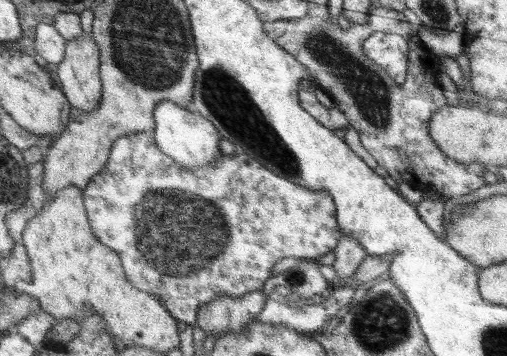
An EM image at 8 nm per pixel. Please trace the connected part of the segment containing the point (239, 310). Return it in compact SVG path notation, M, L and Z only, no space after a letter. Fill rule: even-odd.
M262 289L244 296L224 294L199 308L194 328L200 329L204 337L215 334L219 338L225 332L240 332L254 322L267 300Z

